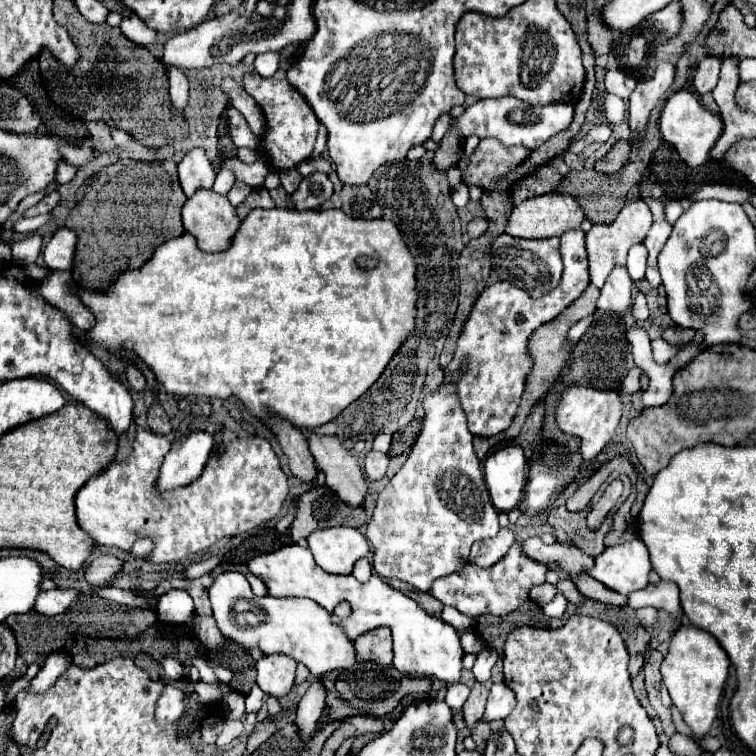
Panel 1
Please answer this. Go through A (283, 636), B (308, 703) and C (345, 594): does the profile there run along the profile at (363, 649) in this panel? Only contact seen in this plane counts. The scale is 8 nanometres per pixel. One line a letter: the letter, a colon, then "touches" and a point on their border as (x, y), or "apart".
A: touches (355, 651)
B: apart
C: touches (391, 637)

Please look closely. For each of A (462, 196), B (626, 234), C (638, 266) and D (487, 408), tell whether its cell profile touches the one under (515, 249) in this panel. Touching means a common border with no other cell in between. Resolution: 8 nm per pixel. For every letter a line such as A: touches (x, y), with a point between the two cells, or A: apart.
A: apart
B: apart
C: apart
D: touches (550, 289)

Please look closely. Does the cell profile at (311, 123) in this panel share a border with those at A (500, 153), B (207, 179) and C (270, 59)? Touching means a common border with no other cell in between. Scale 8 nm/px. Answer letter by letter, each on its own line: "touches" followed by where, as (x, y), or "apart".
A: apart
B: apart
C: touches (263, 77)

